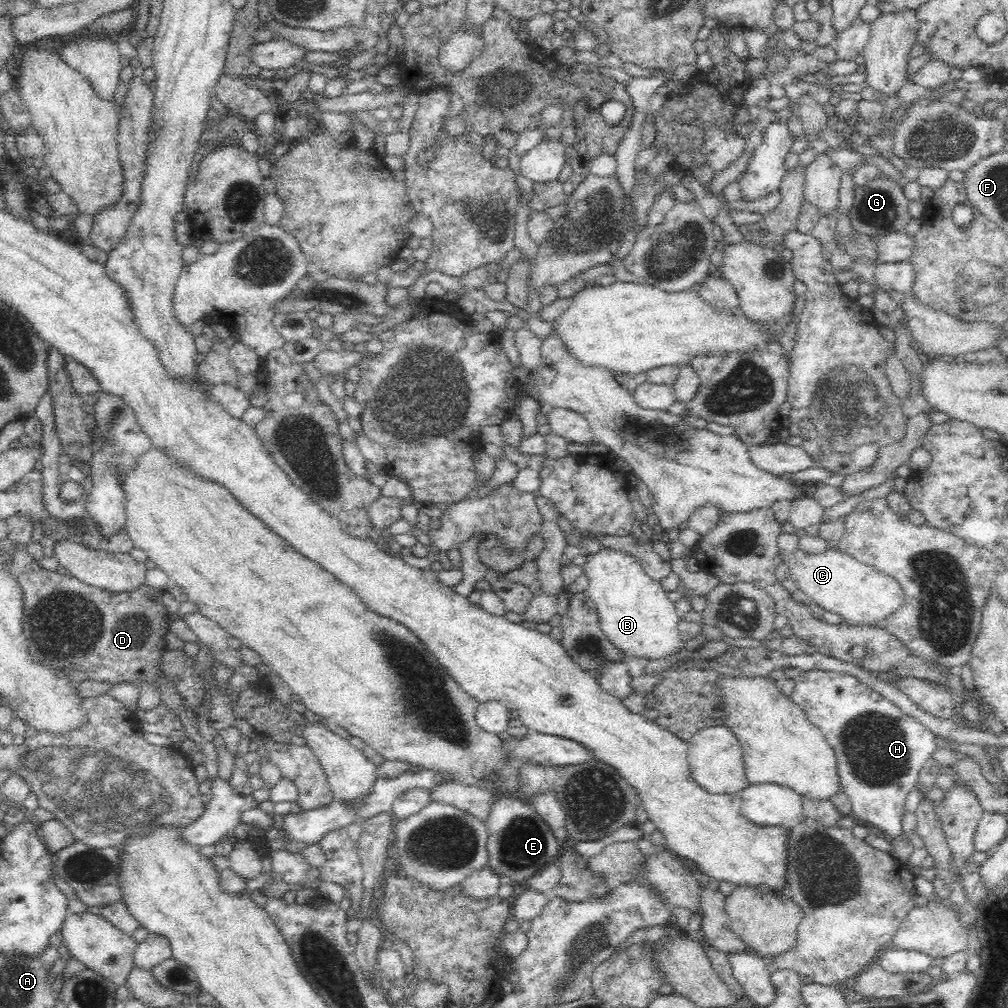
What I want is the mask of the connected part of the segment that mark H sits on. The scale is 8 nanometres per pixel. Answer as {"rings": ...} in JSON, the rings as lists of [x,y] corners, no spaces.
{"rings":[[[811,668],[802,671],[795,682],[792,701],[802,706],[808,713],[808,719],[824,732],[825,740],[835,755],[839,788],[846,792],[851,802],[851,817],[860,820],[860,823],[868,822],[876,826],[888,840],[902,838],[906,835],[906,798],[914,790],[922,766],[932,759],[931,755],[937,748],[933,732],[914,717],[904,715],[900,708],[878,692],[846,673]]]}

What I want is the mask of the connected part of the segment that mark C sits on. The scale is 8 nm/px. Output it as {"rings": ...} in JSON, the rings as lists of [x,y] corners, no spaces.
{"rings":[[[827,548],[820,554],[809,555],[798,549],[793,555],[785,555],[784,560],[787,560],[790,577],[811,598],[811,602],[828,612],[838,614],[847,625],[878,626],[904,606],[904,589],[897,579],[838,548]]]}

